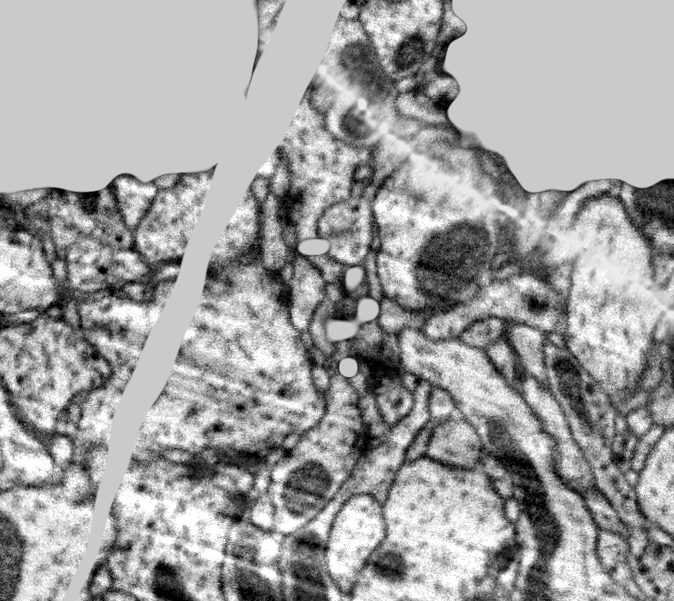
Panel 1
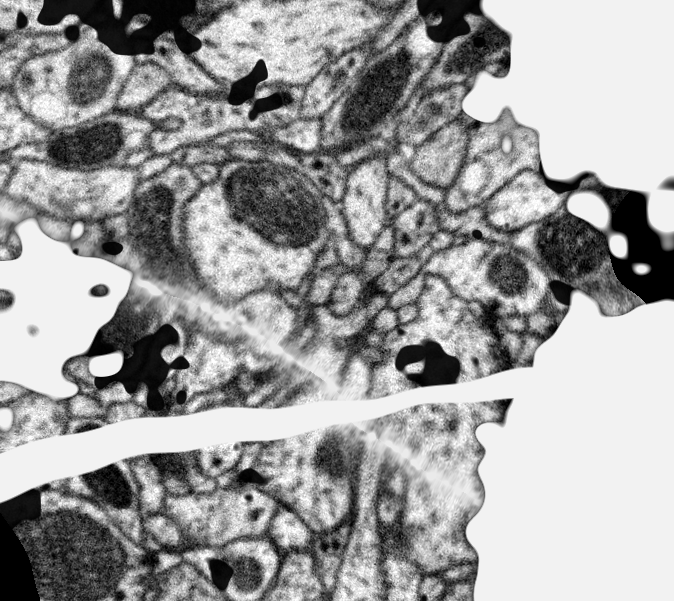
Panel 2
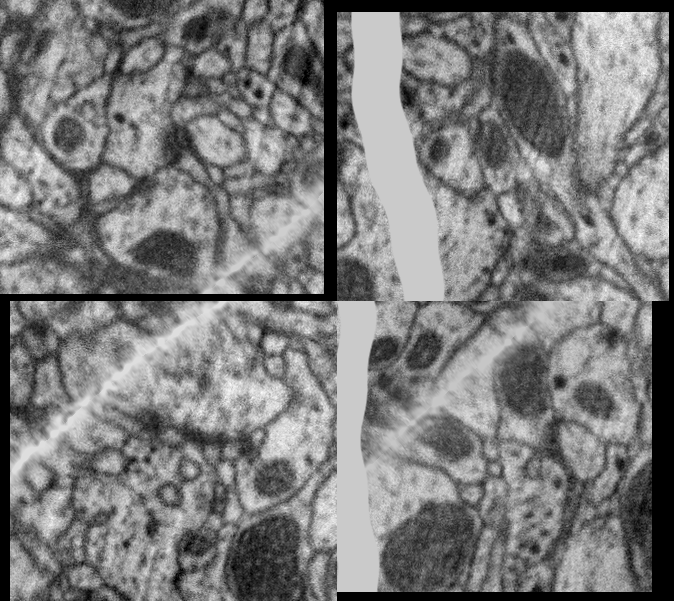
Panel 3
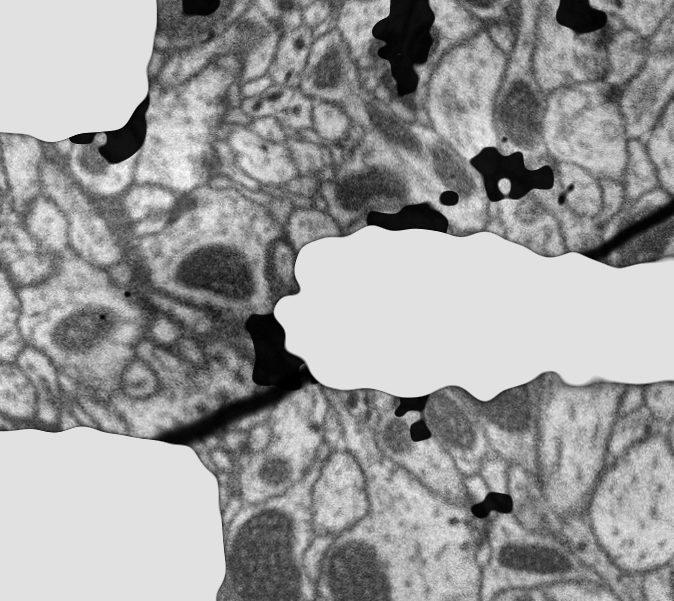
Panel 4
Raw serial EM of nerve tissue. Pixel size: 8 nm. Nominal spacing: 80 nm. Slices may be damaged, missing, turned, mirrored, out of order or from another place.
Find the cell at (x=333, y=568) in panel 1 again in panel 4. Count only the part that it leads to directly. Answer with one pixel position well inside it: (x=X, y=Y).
(x=339, y=494)

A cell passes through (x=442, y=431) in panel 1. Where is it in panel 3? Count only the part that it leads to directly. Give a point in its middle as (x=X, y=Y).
(x=450, y=153)

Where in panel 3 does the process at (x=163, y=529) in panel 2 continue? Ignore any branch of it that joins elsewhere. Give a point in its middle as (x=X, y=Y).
(x=145, y=55)

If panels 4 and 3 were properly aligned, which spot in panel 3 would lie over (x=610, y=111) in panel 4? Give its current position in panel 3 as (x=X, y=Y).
(x=608, y=355)

